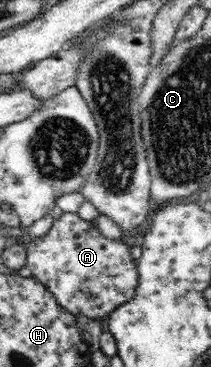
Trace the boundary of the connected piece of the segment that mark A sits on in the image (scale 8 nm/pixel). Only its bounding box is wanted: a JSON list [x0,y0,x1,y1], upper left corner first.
[23,212,139,321]

